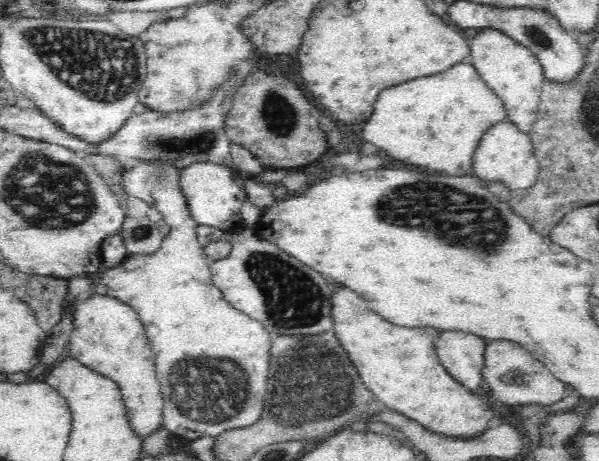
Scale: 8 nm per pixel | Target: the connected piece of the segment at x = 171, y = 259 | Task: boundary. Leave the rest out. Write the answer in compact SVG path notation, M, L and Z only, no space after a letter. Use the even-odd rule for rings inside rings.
M141 160L133 168L124 168L121 170L122 186L125 188L128 196L141 198L146 201L148 206L153 208L154 211L160 212L162 222L170 226L170 232L165 236L162 246L160 246L154 254L129 255L121 265L104 270L100 282L108 288L108 296L111 296L113 299L118 299L121 303L128 304L130 308L134 308L134 310L138 312L138 318L142 323L142 327L144 327L144 334L150 344L152 352L154 352L153 358L155 361L155 369L157 370L157 377L161 384L161 392L163 393L163 400L165 402L163 408L164 428L180 439L194 440L203 436L217 437L227 429L244 428L254 424L260 418L261 412L263 411L262 398L264 398L264 384L266 384L266 378L268 378L268 364L266 364L266 362L268 362L270 334L264 332L264 328L262 328L260 322L256 322L256 320L252 320L252 318L248 318L248 316L244 316L244 314L242 314L242 318L240 318L240 312L234 310L234 308L226 302L226 299L223 297L223 292L213 283L212 273L210 272L209 267L211 261L203 253L203 247L198 243L199 240L197 239L195 232L198 224L191 217L191 212L189 211L186 201L179 189L179 180L177 175L179 170L180 168L167 164L167 162L156 162L156 164L154 164L153 162L141 162ZM240 322L242 322L242 328L248 328L248 330L246 330L248 334L244 334L244 332L232 334L232 332L234 332L232 328L234 328L234 326L240 328Z

